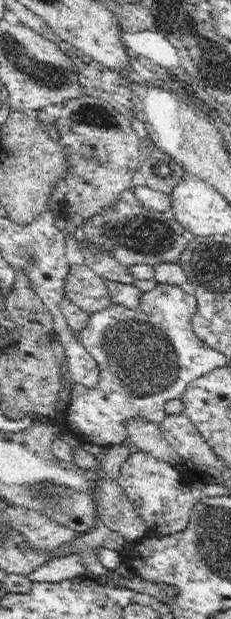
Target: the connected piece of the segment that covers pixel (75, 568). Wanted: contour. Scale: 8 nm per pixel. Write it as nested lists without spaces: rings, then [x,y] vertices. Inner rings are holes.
[[[68,556],[49,561],[42,567],[38,566],[38,569],[30,573],[27,579],[32,583],[60,583],[66,579],[85,576],[87,572],[78,556]]]

